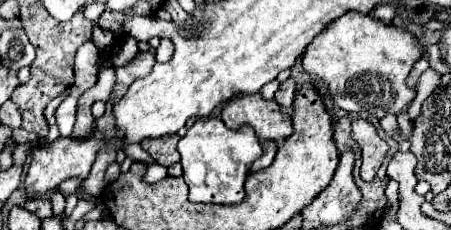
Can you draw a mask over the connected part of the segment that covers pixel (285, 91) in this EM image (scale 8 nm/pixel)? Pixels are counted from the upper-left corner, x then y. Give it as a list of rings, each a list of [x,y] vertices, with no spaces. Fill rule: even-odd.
[[[290,77],[288,81],[284,81],[284,83],[280,83],[280,89],[276,91],[276,103],[280,103],[282,107],[288,107],[288,105],[292,105],[292,101],[294,101],[294,97],[296,97],[296,83],[294,83],[294,79]]]

